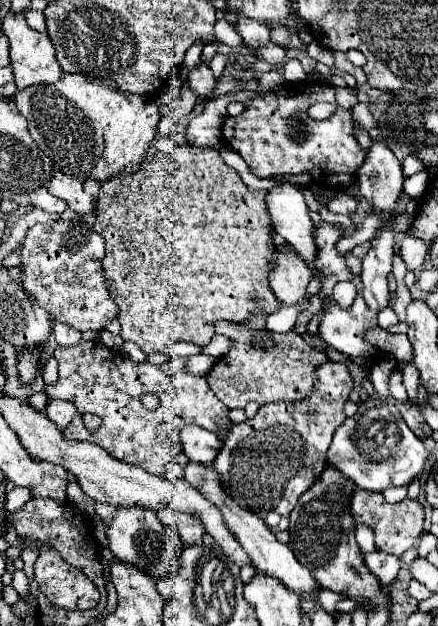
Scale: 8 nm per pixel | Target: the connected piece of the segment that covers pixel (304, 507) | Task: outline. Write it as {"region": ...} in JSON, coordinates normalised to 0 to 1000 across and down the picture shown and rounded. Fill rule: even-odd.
{"region":[[[753,744],[740,748],[735,764],[699,783],[662,824],[662,866],[671,888],[717,917],[735,939],[804,955],[836,974],[895,968],[895,946],[886,936],[868,936],[863,923],[836,907],[822,872],[808,859],[808,827],[799,821],[799,799],[813,776]]]}

